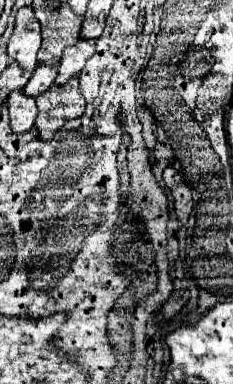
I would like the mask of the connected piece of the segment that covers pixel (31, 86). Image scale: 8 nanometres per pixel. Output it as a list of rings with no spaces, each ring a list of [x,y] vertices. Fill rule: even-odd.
[[[39,66],[39,68],[33,72],[33,76],[29,78],[27,86],[23,88],[23,94],[31,96],[31,98],[35,98],[35,96],[43,94],[43,92],[45,92],[45,90],[53,84],[55,76],[57,76],[57,70],[55,70],[55,68],[49,68],[49,66]]]

